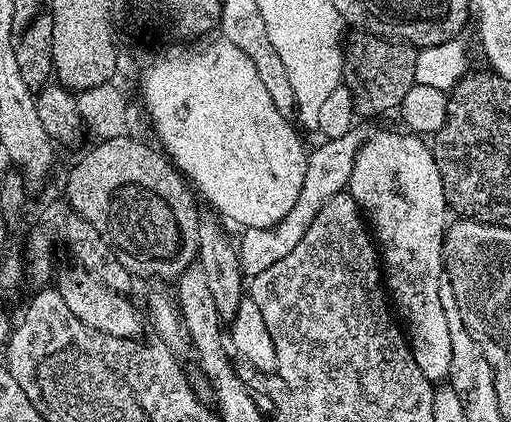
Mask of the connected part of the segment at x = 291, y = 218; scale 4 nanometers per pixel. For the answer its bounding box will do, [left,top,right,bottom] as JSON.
[238,123,370,277]

